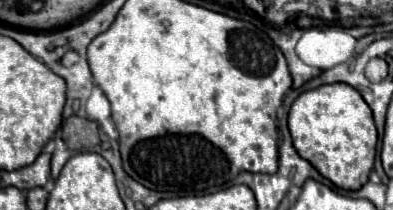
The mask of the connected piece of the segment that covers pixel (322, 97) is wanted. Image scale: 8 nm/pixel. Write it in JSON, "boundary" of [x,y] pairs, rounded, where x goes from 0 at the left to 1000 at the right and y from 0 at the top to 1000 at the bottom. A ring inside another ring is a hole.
{"boundary":[[[832,400],[771,438],[735,524],[746,695],[807,819],[873,905],[913,905],[949,810],[959,619],[944,514],[913,438],[883,400]]]}

